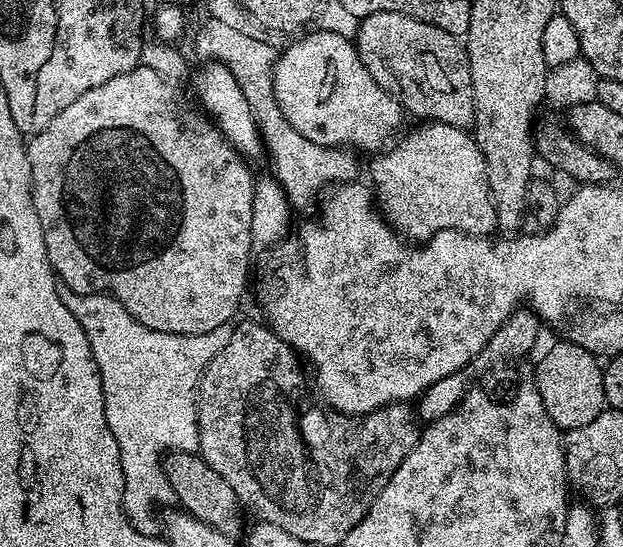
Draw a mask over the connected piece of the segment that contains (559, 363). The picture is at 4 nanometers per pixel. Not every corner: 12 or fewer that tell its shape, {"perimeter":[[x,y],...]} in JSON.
{"perimeter":[[557,343],[531,375],[562,432],[606,410],[598,356]]}

